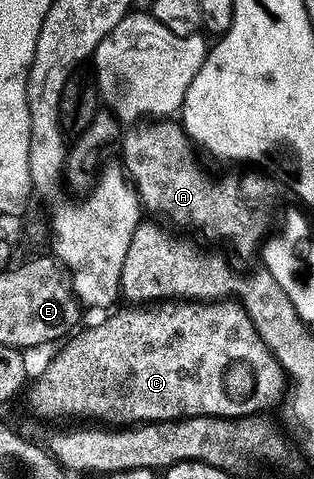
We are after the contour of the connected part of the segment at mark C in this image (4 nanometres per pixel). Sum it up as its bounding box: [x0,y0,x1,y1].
[27,300,290,423]

